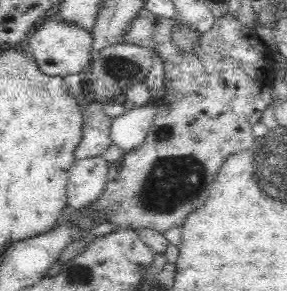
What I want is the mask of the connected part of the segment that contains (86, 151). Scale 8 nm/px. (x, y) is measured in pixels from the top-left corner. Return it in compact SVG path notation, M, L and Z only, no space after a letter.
M89 103L82 108L82 113L84 114L82 140L75 148L73 154L75 161L102 155L112 143L110 137L112 118L102 111L101 105Z

